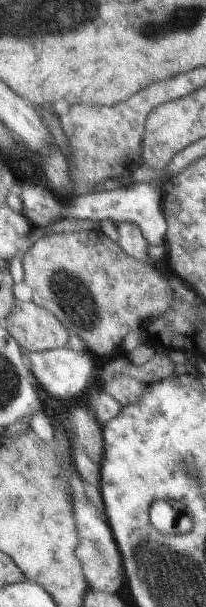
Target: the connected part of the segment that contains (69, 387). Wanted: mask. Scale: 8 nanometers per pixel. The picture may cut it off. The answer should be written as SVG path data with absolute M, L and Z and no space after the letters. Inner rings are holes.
M56 348L39 352L29 352L29 362L39 385L50 395L58 399L76 399L80 393L90 394L96 388L101 372L96 371L96 359L88 349L73 351L72 349Z

